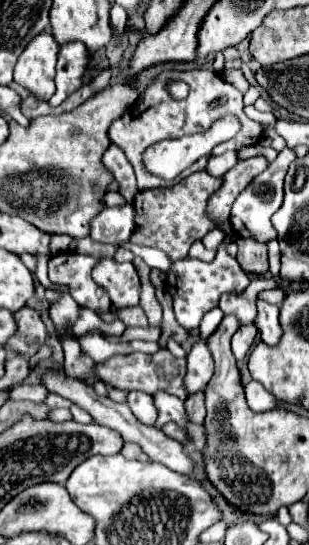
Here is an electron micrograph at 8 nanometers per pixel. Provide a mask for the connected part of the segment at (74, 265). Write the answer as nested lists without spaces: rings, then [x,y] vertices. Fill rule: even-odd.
[[[62,252],[48,260],[50,280],[58,284],[66,284],[70,288],[70,296],[84,308],[90,310],[110,310],[110,298],[102,290],[102,286],[92,282],[92,268],[98,264],[98,258],[76,254],[76,252]]]

